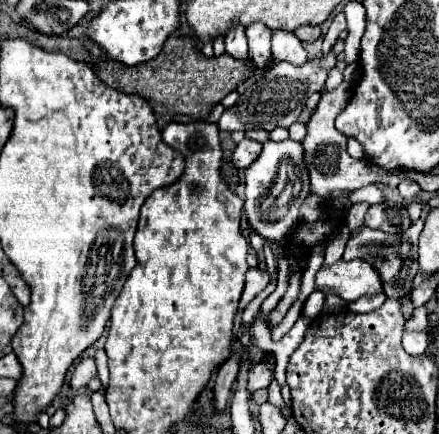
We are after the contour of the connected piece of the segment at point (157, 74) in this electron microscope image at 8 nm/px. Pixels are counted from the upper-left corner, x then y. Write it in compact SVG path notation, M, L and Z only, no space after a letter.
M183 24L167 38L163 52L157 58L135 66L133 72L131 68L113 60L105 60L101 64L91 66L107 86L117 88L119 92L137 94L145 98L151 104L153 112L163 118L173 118L177 114L191 118L207 118L215 104L219 104L229 92L243 84L251 76L251 72L257 70L251 60L237 60L227 52L221 54L219 58L217 56L207 58L199 50L195 34L187 24Z

